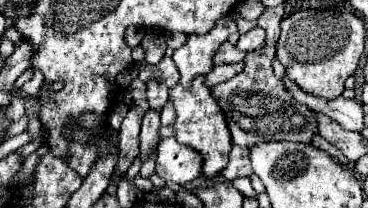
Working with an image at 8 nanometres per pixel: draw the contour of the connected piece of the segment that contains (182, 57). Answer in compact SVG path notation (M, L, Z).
M231 17L219 19L207 35L189 35L187 43L173 53L173 61L181 73L181 85L189 87L193 77L207 75L213 69L213 55L219 45L237 31L237 25Z

